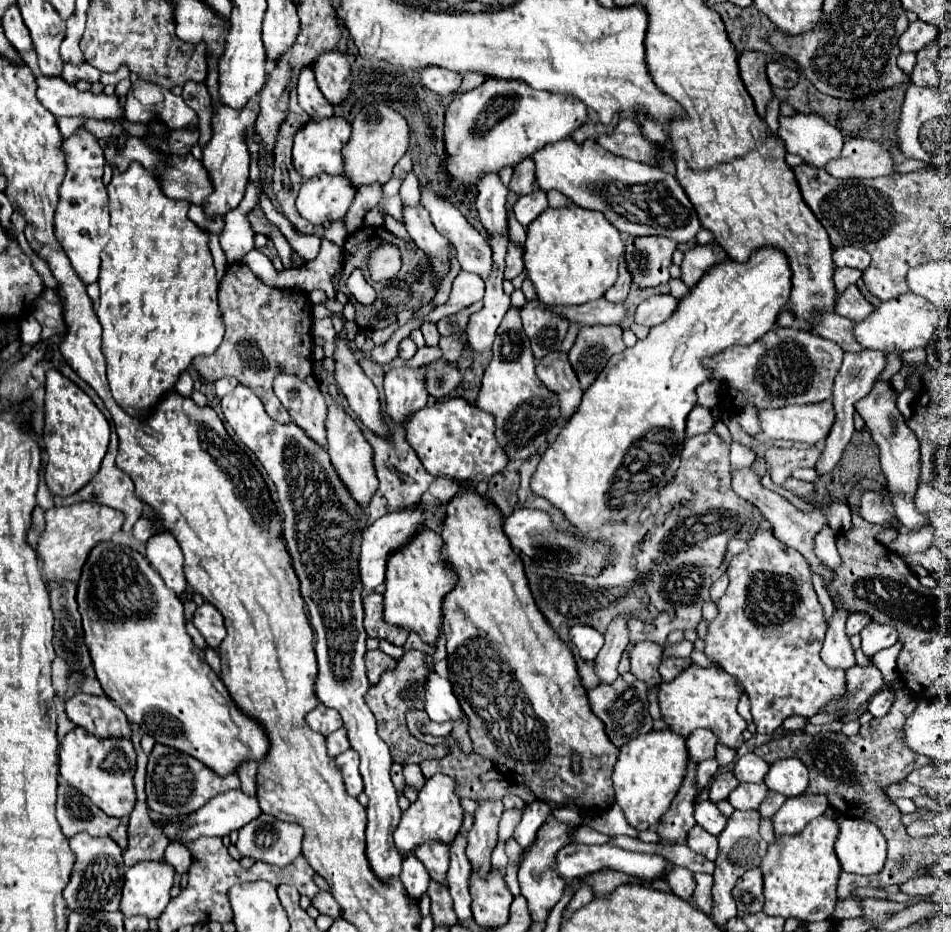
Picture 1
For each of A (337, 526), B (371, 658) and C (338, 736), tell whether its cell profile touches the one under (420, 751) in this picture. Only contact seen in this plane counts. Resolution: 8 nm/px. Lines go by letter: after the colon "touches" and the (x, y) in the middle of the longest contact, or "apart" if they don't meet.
A: touches (376, 725)
B: touches (383, 673)
C: apart

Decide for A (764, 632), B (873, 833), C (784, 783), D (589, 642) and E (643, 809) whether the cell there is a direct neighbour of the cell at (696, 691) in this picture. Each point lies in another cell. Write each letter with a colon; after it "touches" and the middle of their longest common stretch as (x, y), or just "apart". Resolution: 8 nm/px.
A: touches (729, 673)
B: apart
C: apart
D: apart
E: touches (677, 733)

